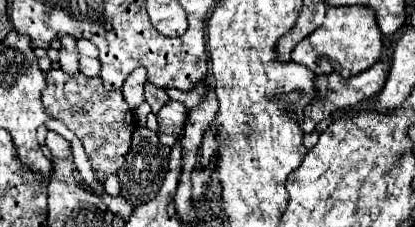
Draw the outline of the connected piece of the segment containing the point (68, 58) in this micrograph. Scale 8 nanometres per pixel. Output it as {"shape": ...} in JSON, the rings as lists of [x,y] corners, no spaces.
{"shape":[[[59,35],[59,41],[61,41],[61,59],[59,59],[59,65],[63,71],[67,73],[77,73],[79,71],[79,53],[77,53],[77,47],[75,47],[75,39],[71,35]]]}

